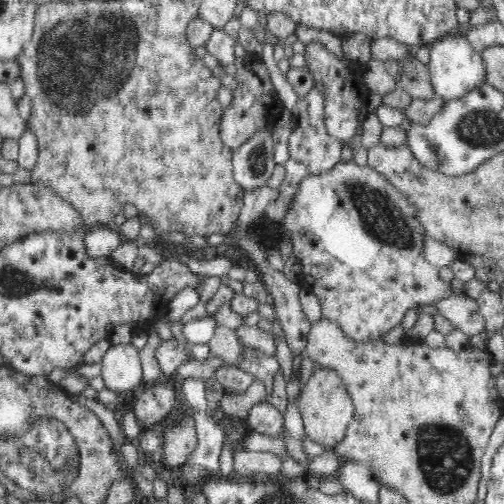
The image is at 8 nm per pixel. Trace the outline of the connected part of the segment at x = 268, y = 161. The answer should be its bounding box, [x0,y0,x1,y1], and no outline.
[233,124,274,190]

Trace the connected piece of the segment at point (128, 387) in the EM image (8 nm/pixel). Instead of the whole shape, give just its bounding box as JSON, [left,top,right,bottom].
[101,345,144,392]

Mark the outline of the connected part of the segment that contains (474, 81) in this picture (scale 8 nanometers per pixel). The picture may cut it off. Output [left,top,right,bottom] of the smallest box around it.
[428,31,486,101]

